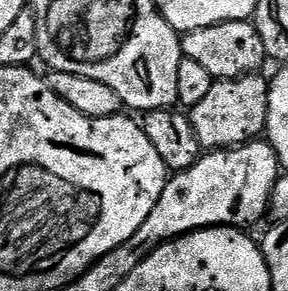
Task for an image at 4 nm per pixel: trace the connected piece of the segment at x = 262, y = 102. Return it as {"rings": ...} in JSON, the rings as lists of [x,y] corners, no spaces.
{"rings":[[[254,74],[238,80],[218,80],[211,90],[188,113],[195,138],[199,138],[202,149],[228,150],[240,148],[251,140],[256,140],[265,131],[268,114],[268,79],[264,75]]]}

